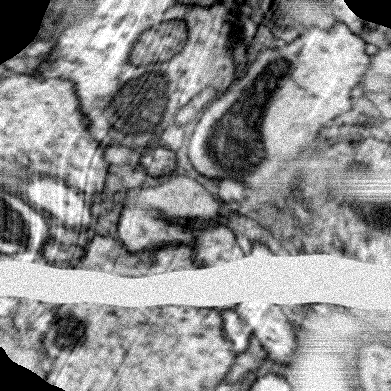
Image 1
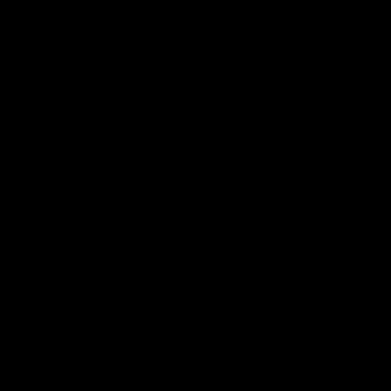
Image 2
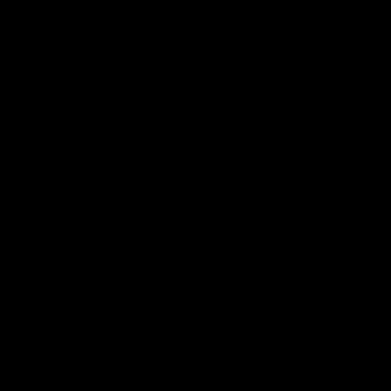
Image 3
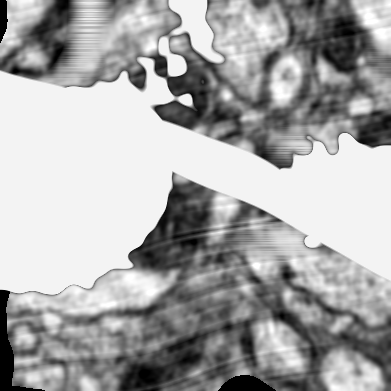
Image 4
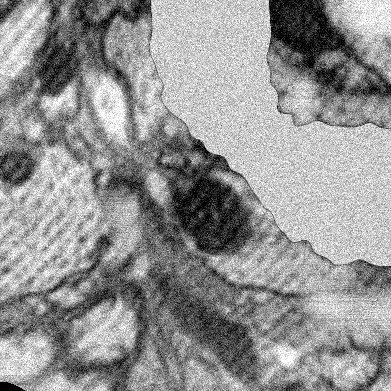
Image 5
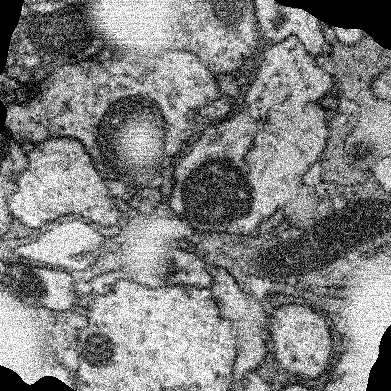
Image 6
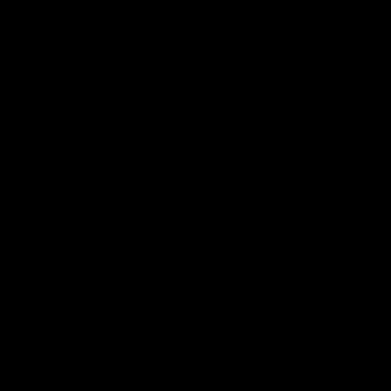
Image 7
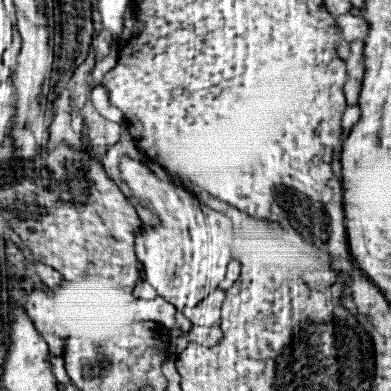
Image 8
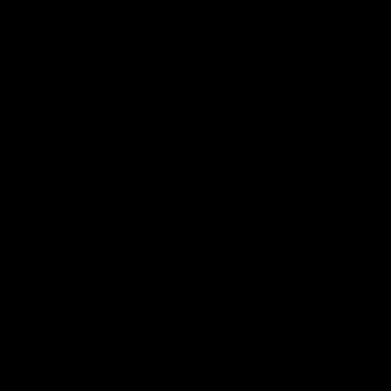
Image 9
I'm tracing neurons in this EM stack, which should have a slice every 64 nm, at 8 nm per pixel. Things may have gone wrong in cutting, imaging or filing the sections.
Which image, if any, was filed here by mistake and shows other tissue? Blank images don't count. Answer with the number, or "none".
8

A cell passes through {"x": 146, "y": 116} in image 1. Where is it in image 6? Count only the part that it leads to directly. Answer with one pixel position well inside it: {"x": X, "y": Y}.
{"x": 134, "y": 111}

